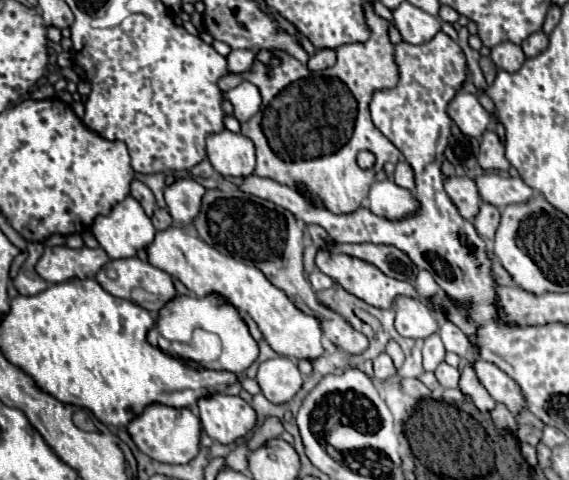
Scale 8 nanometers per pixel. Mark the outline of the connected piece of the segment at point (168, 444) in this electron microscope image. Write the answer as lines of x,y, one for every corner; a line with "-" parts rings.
162,403
148,405
126,425
126,431
142,453
162,463
188,463
196,457
200,447
200,419
190,409
176,409

